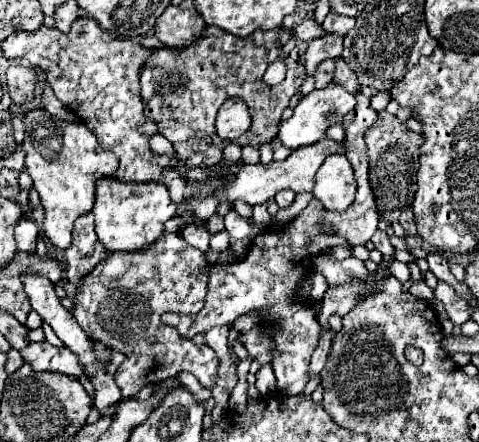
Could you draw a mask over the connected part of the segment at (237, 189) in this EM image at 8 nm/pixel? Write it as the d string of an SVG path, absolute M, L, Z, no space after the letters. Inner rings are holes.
M327 135L311 145L311 147L301 147L299 151L293 151L289 155L289 159L277 163L269 163L269 165L263 165L263 163L257 163L257 165L243 165L243 171L239 171L239 175L235 175L235 183L227 183L227 187L223 187L223 191L217 191L213 195L199 195L199 199L185 199L183 207L191 207L195 211L195 215L199 219L207 219L211 217L213 213L217 213L217 207L221 201L237 201L237 199L243 199L247 201L249 205L261 205L261 203L267 203L269 199L273 199L279 191L283 189L291 189L295 193L303 193L303 191L311 191L313 185L315 185L315 173L317 169L323 165L323 161L333 155L333 153L339 153L339 155L345 155L345 143L343 141L335 141L335 139L329 139Z

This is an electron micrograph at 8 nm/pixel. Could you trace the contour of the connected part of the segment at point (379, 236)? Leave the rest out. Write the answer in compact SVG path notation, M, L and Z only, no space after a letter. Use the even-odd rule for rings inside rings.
M377 229L377 231L375 231L375 235L371 237L371 241L373 241L375 249L379 249L383 255L389 255L391 251L395 251L395 249L393 249L393 245L389 243L389 235L387 235L385 231L381 231L381 229Z

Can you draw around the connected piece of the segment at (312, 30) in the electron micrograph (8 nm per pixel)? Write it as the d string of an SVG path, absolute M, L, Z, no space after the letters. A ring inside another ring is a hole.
M315 15L309 17L309 19L305 19L303 23L299 23L293 31L295 31L295 37L301 39L301 41L313 41L313 39L323 37L323 35L327 33L327 31L321 27L321 23L315 21Z

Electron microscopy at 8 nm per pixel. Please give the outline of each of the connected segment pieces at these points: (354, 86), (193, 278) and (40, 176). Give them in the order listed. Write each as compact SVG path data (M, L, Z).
M337 59L335 63L337 63L337 69L335 69L335 81L337 81L337 85L347 89L349 93L357 93L359 91L359 83L355 79L355 73L343 63L343 59Z
M163 233L151 249L109 255L93 270L89 279L83 279L81 287L77 289L77 309L73 311L73 317L91 339L107 345L109 349L117 349L125 355L125 361L117 367L117 373L115 373L115 381L123 397L133 397L143 387L157 385L169 377L175 377L181 371L189 371L201 381L201 385L209 389L213 387L215 371L219 365L215 351L209 345L187 343L177 333L175 327L161 321L163 313L191 315L203 307L205 295L207 295L207 283L209 283L209 269L211 265L205 253L187 245L187 241L179 233Z
M29 111L25 123L25 171L33 177L33 187L39 191L41 205L45 209L43 233L57 249L71 247L71 231L77 217L89 213L95 203L95 183L103 177L113 177L119 159L105 151L93 131L83 123L61 121L47 111Z

